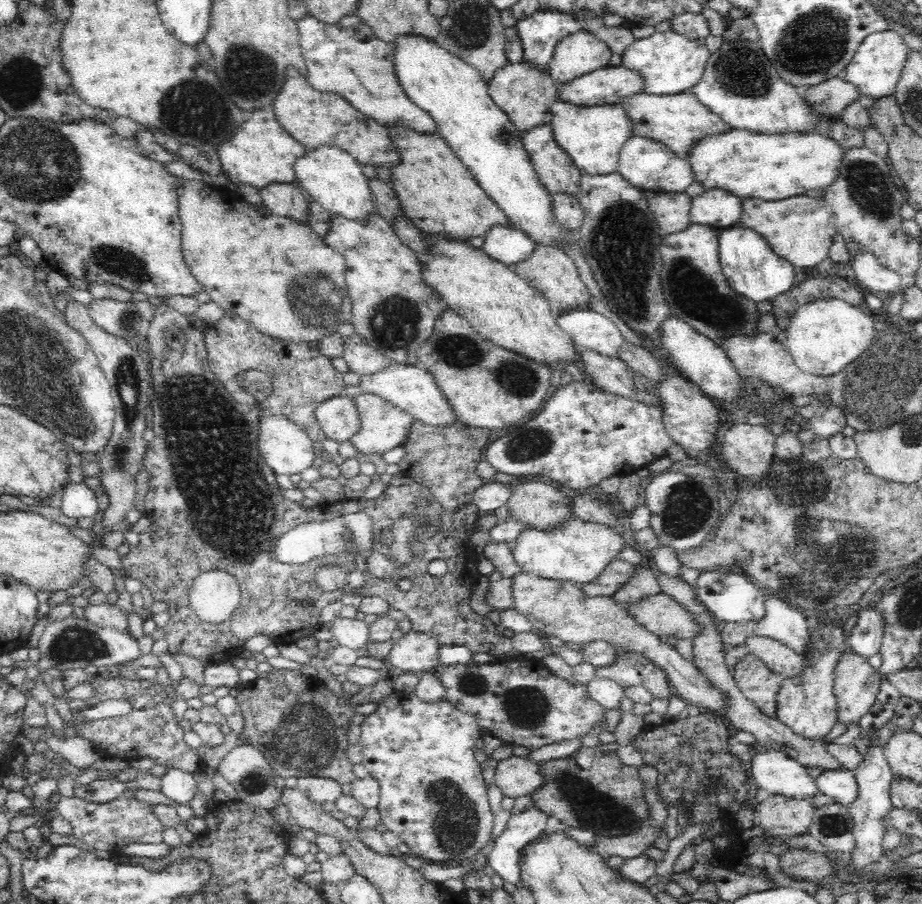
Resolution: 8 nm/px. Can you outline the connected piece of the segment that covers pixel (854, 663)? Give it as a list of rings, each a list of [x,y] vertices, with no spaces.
[[[848,649],[835,669],[833,692],[837,699],[838,722],[842,722],[845,728],[848,724],[859,724],[862,716],[868,714],[872,704],[876,702],[876,696],[880,692],[880,684],[882,684],[882,679],[878,675],[878,670],[872,668],[864,657],[860,657]]]

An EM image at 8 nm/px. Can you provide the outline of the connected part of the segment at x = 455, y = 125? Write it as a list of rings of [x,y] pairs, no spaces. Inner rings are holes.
[[[403,33],[402,36],[395,38],[392,47],[394,47],[394,72],[398,77],[398,83],[402,85],[402,90],[414,104],[434,119],[438,133],[451,147],[455,156],[458,156],[458,159],[470,170],[486,195],[506,214],[511,227],[522,230],[537,245],[552,246],[556,242],[577,244],[578,235],[568,230],[561,230],[554,217],[551,194],[542,183],[539,183],[539,177],[536,176],[530,156],[522,143],[522,132],[514,128],[510,117],[492,101],[487,82],[482,79],[478,69],[460,60],[440,43],[426,36],[410,36],[409,33]]]

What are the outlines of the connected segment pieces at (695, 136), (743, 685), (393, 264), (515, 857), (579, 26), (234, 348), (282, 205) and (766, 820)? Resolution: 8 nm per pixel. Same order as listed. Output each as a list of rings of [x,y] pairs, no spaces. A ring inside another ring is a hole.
[[[692,90],[673,95],[640,92],[624,98],[620,104],[626,109],[626,116],[630,119],[630,136],[644,136],[658,141],[681,158],[688,156],[696,140],[733,129],[722,122],[718,115],[712,114],[708,107],[702,106],[702,103],[694,98]]]
[[[746,654],[734,668],[734,677],[742,695],[765,716],[774,718],[777,696],[783,684],[780,676],[771,672],[754,654]]]
[[[377,213],[364,221],[334,215],[331,218],[330,231],[322,237],[322,240],[345,260],[345,280],[352,303],[350,323],[354,325],[355,332],[366,341],[366,344],[378,349],[390,360],[398,364],[417,364],[416,350],[430,338],[436,320],[449,308],[434,288],[424,283],[422,263],[417,257],[417,252],[406,246],[393,232],[391,223]]]
[[[534,806],[509,818],[502,834],[495,839],[487,858],[487,864],[504,881],[515,885],[520,881],[520,851],[526,843],[547,830],[548,817],[543,810]]]
[[[544,10],[536,11],[533,15],[517,21],[515,27],[522,41],[523,62],[542,70],[547,69],[558,41],[572,32],[584,31],[585,23],[576,19],[574,15],[568,15],[567,12]]]
[[[225,311],[220,320],[207,324],[203,339],[212,374],[234,400],[260,405],[262,417],[288,418],[313,441],[326,438],[317,422],[315,408],[330,397],[342,394],[347,384],[342,379],[342,373],[332,365],[332,359],[321,356],[313,343],[270,338],[232,311]],[[245,370],[260,370],[271,377],[272,392],[264,401],[257,402],[238,385],[236,376]]]
[[[296,183],[268,184],[260,189],[262,207],[270,214],[307,223],[310,215],[310,203],[306,201],[304,191]]]
[[[769,795],[757,804],[755,812],[759,814],[760,826],[765,828],[763,837],[792,837],[809,832],[815,809],[809,799]]]

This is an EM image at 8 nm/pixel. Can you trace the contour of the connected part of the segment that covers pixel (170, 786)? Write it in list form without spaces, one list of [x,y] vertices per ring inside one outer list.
[[[168,766],[166,774],[161,777],[161,791],[179,805],[190,805],[192,799],[200,796],[198,782],[192,773],[176,766]]]

